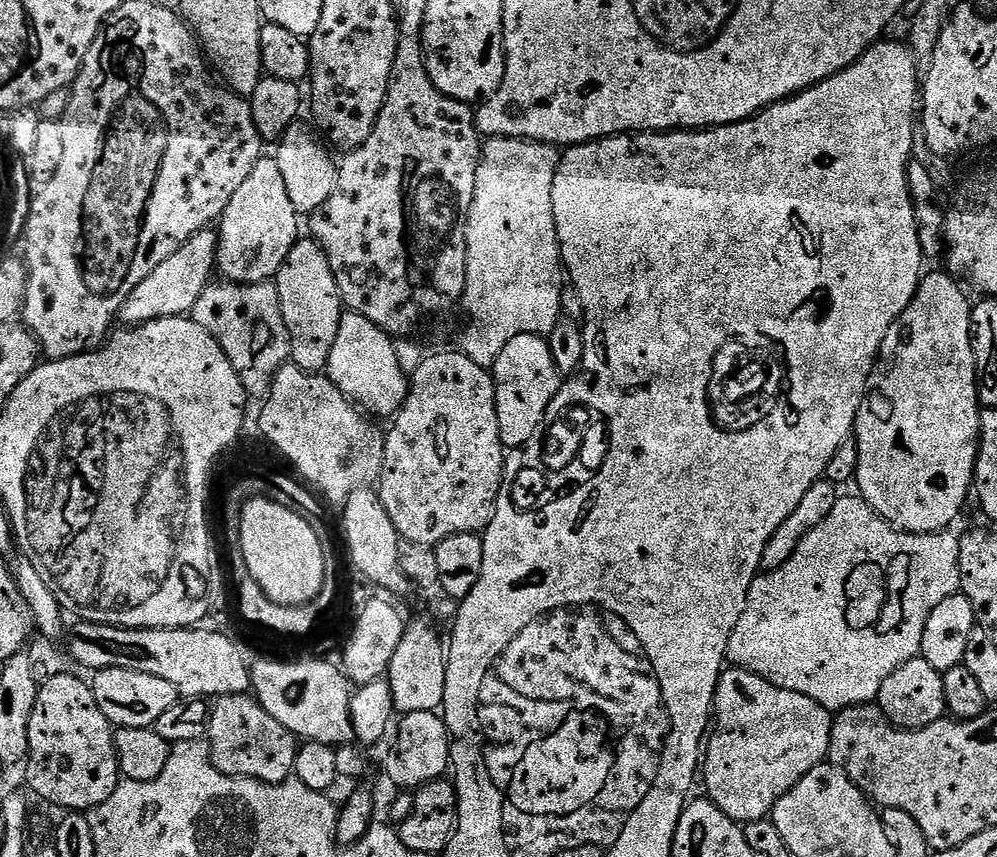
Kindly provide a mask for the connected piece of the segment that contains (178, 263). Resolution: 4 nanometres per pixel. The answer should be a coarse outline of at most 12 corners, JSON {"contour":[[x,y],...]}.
{"contour":[[191,236],[124,303],[119,323],[188,316],[213,283],[220,241]]}

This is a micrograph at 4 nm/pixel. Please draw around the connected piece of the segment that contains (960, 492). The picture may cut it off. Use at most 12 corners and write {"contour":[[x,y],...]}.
{"contour":[[929,271],[858,410],[859,495],[914,534],[973,495],[973,301]]}

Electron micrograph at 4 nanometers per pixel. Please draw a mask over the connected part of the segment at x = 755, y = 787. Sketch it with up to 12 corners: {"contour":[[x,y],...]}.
{"contour":[[721,672],[707,799],[741,825],[828,760],[833,713]]}

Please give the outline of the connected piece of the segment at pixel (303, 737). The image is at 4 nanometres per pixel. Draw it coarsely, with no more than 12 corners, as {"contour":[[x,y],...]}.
{"contour":[[335,663],[260,664],[252,692],[301,741],[353,739]]}

